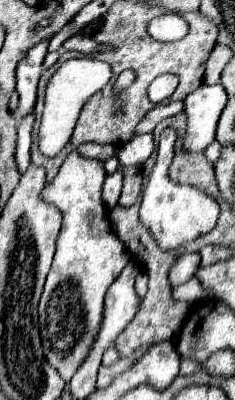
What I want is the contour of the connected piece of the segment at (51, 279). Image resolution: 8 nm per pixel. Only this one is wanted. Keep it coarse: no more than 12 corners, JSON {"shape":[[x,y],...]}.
{"shape":[[75,151],[41,199],[65,215],[39,301],[45,359],[65,383],[129,263]]}

